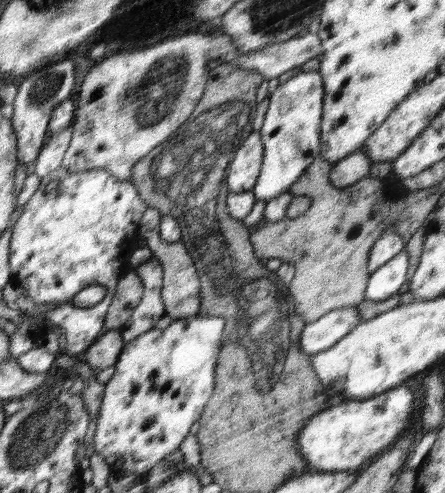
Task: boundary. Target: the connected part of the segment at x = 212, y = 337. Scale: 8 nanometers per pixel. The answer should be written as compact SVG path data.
M191 316L173 320L162 330L150 329L126 343L115 362L115 372L104 383L105 390L94 435L94 451L103 456L110 473L137 476L148 473L163 457L171 455L189 433L191 425L203 417L205 404L215 387L215 366L222 343L225 320L222 316Z

